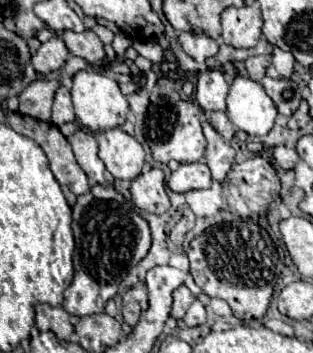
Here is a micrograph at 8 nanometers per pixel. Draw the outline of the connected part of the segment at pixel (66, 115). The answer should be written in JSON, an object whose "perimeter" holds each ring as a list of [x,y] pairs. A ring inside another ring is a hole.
{"perimeter":[[[60,85],[56,95],[54,95],[54,105],[52,105],[52,123],[54,125],[62,125],[68,121],[74,121],[74,105],[70,99],[70,91]]]}

